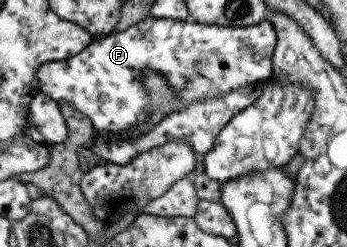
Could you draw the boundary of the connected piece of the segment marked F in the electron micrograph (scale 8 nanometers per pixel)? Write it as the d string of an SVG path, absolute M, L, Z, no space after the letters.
M146 16L142 21L119 32L110 32L99 36L89 43L85 49L66 61L42 63L36 69L40 91L57 103L65 101L91 122L95 133L105 131L126 130L132 126L142 125L151 115L153 107L151 97L143 86L143 73L146 70L164 75L169 87L178 89L181 101L177 109L189 107L194 101L210 99L217 93L228 93L230 90L245 85L265 82L272 75L273 47L277 36L273 24L262 20L248 27L222 27L210 24L200 24L191 20L154 19Z

